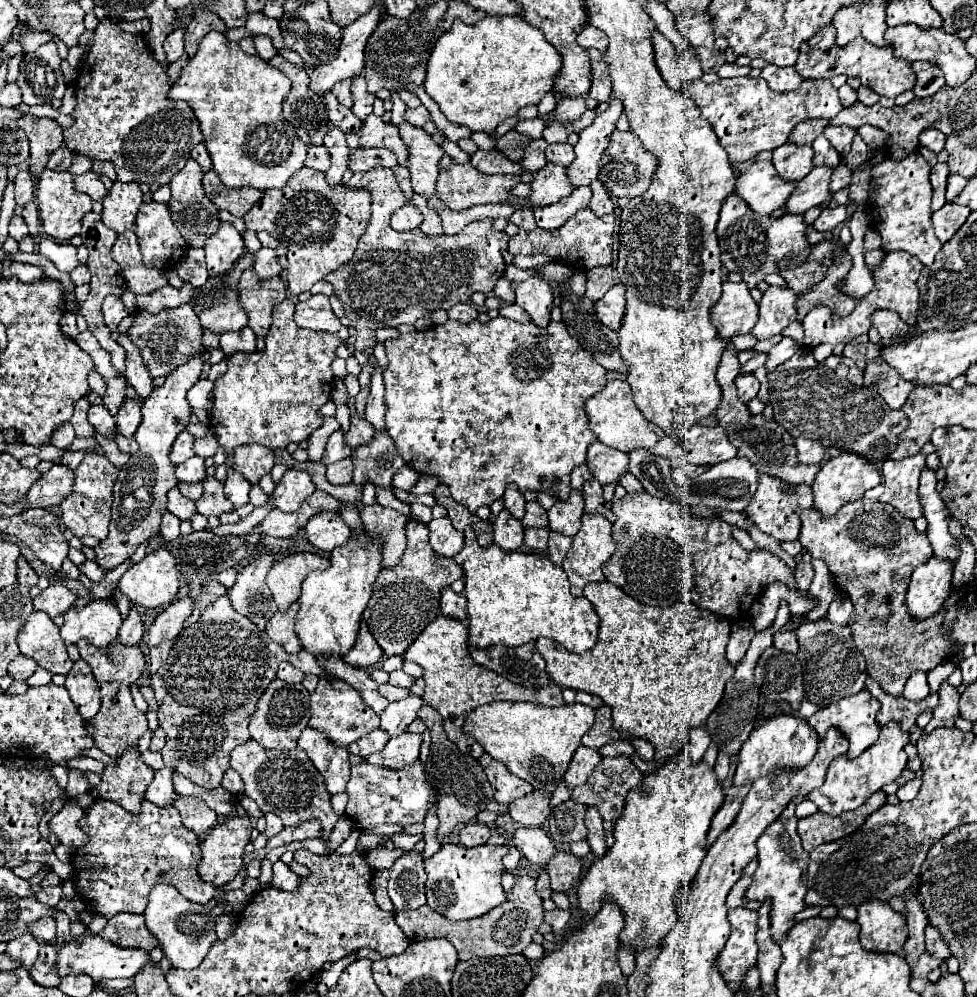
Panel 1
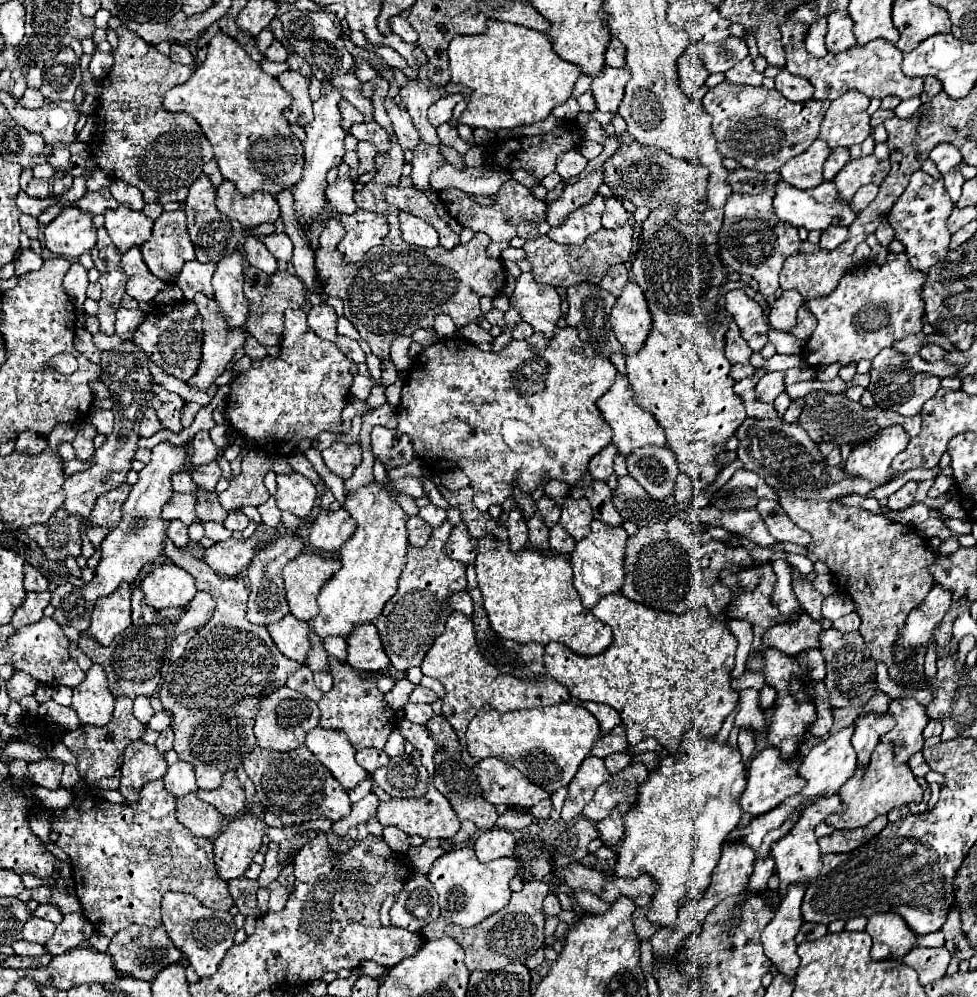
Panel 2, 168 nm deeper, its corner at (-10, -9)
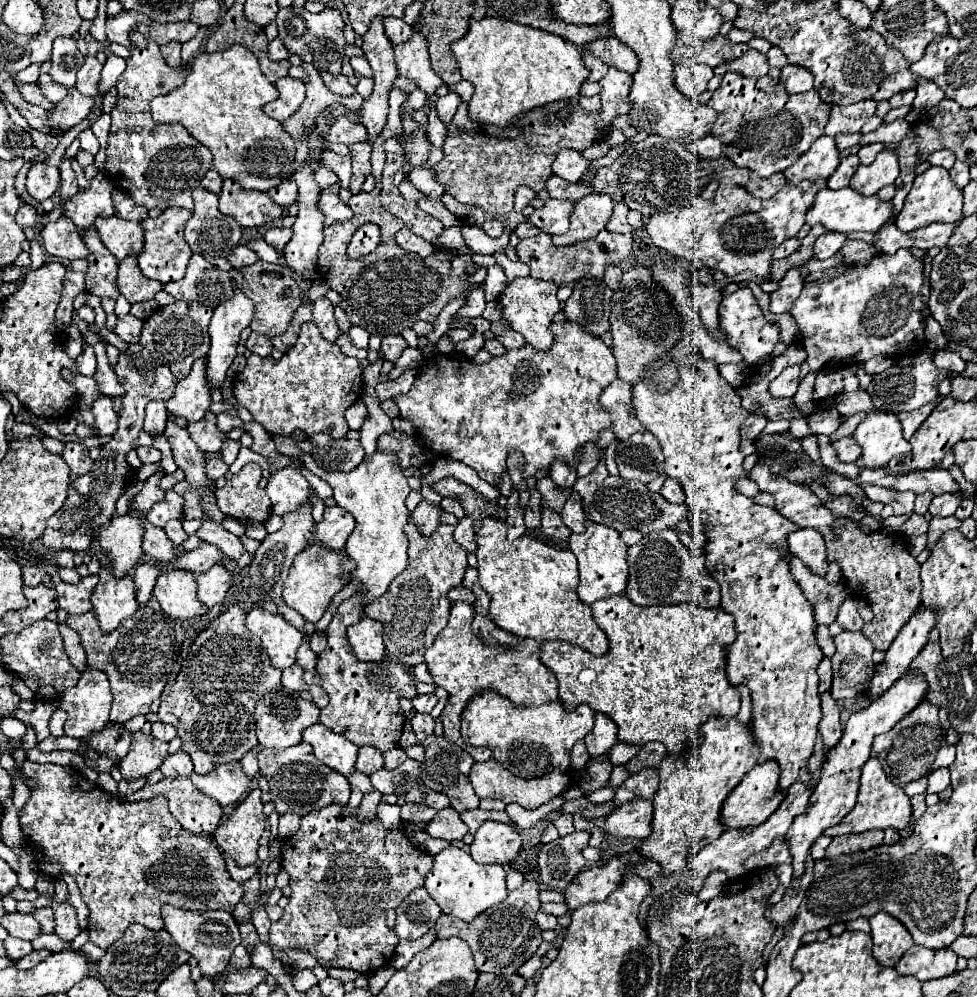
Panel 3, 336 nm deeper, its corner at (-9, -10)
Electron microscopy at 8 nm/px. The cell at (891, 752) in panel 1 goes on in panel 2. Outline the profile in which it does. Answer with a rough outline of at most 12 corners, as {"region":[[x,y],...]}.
{"region":[[878,743],[866,767],[836,793],[834,829],[868,825],[902,803],[922,787],[896,745]]}

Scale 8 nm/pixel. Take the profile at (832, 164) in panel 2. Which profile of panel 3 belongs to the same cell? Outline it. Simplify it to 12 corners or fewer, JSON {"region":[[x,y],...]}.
{"region":[[849,156],[829,178],[829,188],[847,188],[859,158]]}

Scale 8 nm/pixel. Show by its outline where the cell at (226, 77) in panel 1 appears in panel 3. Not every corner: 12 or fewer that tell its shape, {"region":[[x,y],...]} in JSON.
{"region":[[255,54],[195,56],[151,102],[183,124],[213,170],[267,192],[295,142],[261,110],[277,100]]}

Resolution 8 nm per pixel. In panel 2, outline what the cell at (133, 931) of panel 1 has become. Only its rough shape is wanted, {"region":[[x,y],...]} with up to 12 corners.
{"region":[[162,925],[126,927],[108,953],[122,975],[152,981],[182,953]]}

